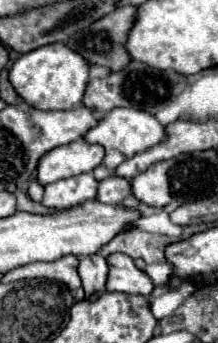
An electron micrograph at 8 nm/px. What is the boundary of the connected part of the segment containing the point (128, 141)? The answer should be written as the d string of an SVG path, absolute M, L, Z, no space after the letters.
M113 108L105 116L101 116L97 126L91 128L83 138L89 144L101 144L105 148L103 164L113 172L123 160L127 160L127 158L131 158L131 156L159 144L161 140L165 140L165 128L157 122L157 118L153 114L145 114L143 110Z

